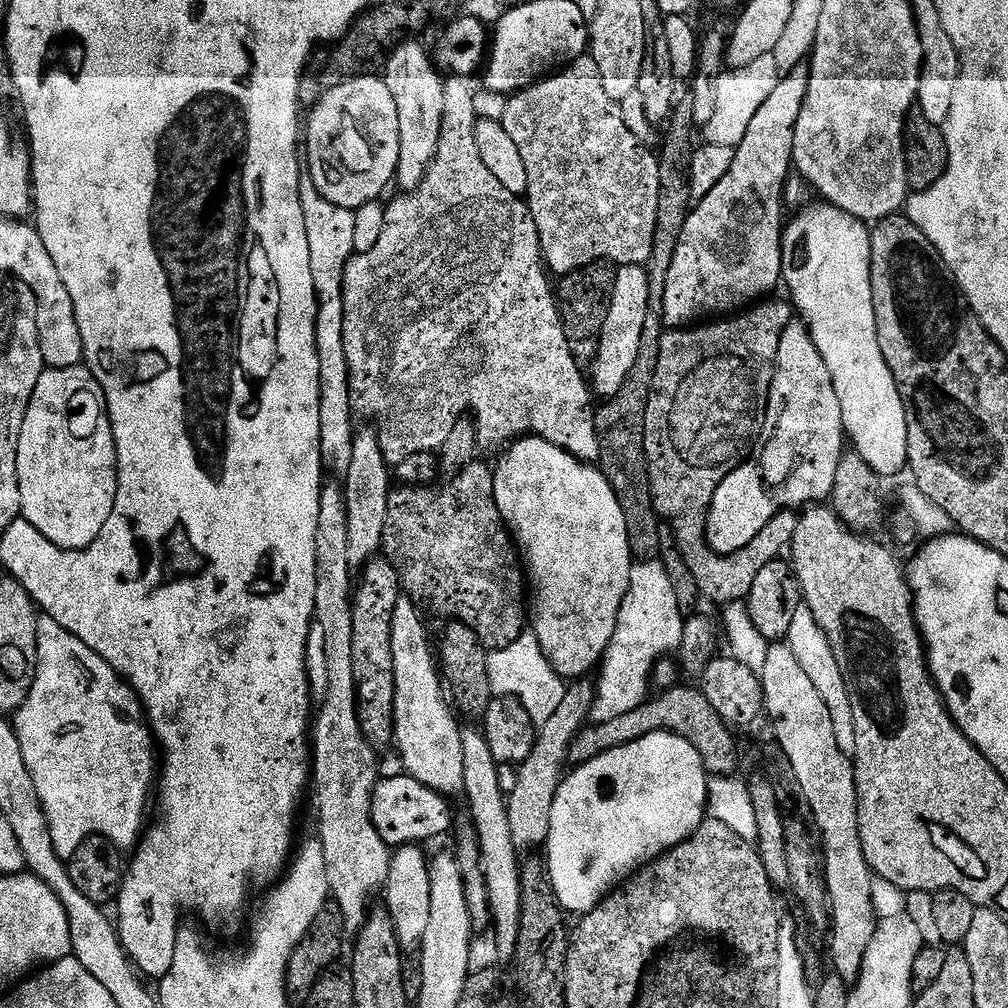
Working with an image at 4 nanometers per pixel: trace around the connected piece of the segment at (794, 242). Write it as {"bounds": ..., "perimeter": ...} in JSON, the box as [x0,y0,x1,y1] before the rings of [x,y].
{"bounds":[782,202,908,477],"perimeter":[[[827,202],[819,203],[787,221],[782,284],[785,289],[788,287],[791,307],[808,327],[818,354],[826,362],[826,370],[830,370],[851,447],[866,458],[880,477],[896,476],[908,466],[908,427],[894,374],[890,374],[890,366],[882,358],[882,346],[878,346],[870,278],[872,233],[865,221]]]}

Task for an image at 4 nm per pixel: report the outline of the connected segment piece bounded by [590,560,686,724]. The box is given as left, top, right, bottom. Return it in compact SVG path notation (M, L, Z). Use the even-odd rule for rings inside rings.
M641 560L633 563L630 570L630 587L626 590L626 598L618 610L614 634L610 638L608 649L604 652L604 659L598 665L600 681L597 679L594 684L596 701L592 703L591 723L611 722L613 718L619 718L622 714L630 714L630 710L642 706L645 700L649 699L648 686L650 687L650 681L653 679L656 664L679 649L685 619L686 617L678 610L674 586L670 586L670 578L664 565L659 560Z

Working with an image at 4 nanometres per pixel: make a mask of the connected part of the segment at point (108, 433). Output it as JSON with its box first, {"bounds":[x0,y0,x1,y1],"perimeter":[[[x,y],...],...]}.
{"bounds":[18,366,118,548],"perimeter":[[[87,366],[48,368],[38,379],[18,440],[18,490],[20,516],[46,534],[56,548],[88,548],[106,526],[118,494],[116,447],[104,395]]]}

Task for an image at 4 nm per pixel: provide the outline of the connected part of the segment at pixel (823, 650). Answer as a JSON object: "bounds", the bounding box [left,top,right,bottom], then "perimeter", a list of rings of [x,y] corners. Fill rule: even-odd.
{"bounds":[786,602,855,757],"perimeter":[[[802,602],[794,613],[794,623],[790,625],[786,643],[794,658],[798,660],[798,666],[806,670],[806,675],[810,677],[810,682],[814,682],[818,694],[822,694],[822,702],[826,702],[826,707],[830,710],[830,718],[834,721],[834,734],[838,737],[838,746],[842,746],[847,756],[855,757],[854,710],[850,702],[850,694],[846,694],[844,675],[842,670],[838,670],[838,662],[834,662],[834,650],[830,650],[830,642],[826,634],[822,634],[822,626],[814,622],[814,614],[810,614],[810,610]]]}

